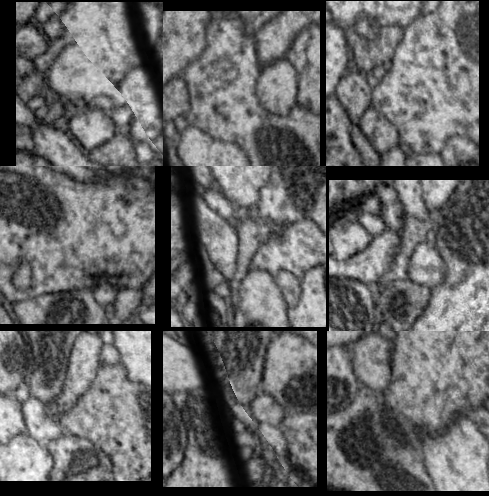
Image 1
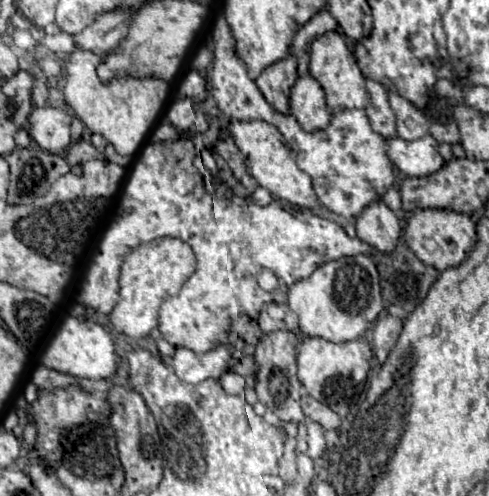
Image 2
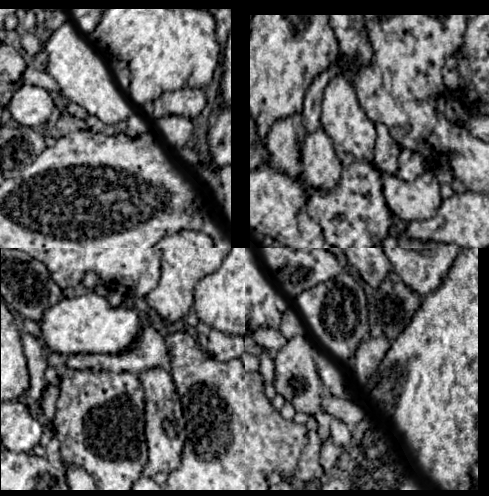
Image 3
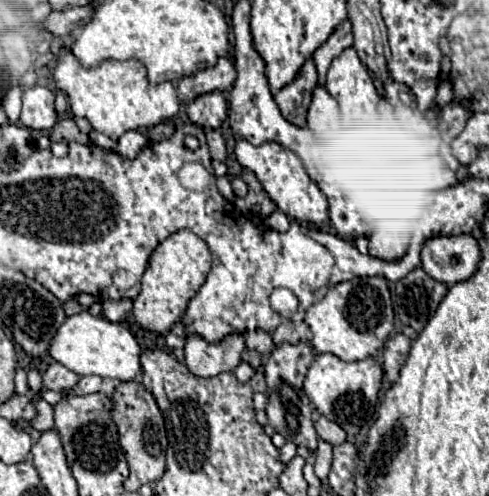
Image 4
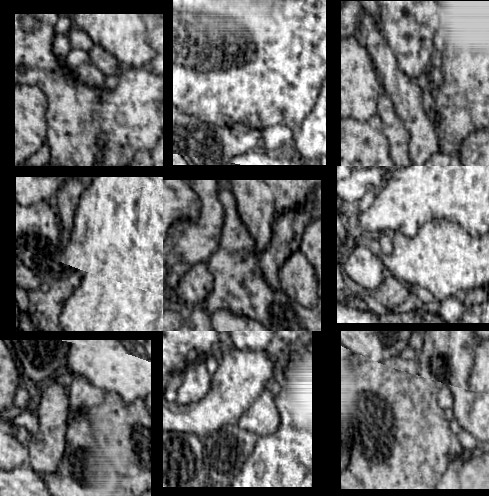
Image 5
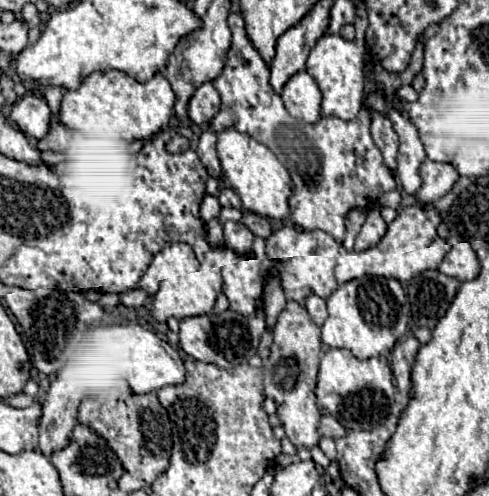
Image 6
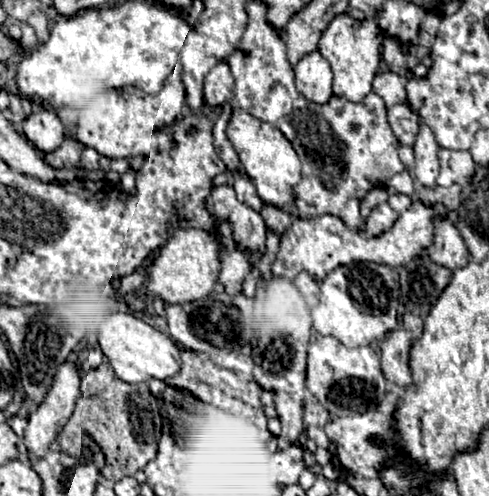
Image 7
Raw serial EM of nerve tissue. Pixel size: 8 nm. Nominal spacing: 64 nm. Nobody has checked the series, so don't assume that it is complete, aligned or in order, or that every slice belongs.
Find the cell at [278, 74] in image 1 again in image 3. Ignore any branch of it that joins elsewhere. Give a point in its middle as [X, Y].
[322, 169]

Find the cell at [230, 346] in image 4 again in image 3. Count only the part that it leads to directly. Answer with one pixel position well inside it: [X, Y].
[224, 349]

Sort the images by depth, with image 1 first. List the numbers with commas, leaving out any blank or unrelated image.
1, 7, 6, 5, 4, 2, 3

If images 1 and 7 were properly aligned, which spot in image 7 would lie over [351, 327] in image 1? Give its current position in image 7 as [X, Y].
[375, 308]

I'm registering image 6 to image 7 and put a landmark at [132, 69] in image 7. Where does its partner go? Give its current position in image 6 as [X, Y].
[122, 57]

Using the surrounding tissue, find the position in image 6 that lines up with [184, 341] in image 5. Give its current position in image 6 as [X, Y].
[362, 189]

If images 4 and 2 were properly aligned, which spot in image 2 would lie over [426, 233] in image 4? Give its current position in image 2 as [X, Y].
[417, 216]

